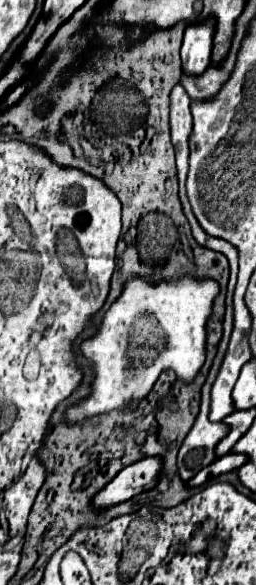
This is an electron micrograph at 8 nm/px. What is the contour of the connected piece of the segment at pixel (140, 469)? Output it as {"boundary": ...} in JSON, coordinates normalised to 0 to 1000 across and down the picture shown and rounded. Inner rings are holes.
{"boundary":[[[566,783],[512,797],[488,797],[410,834],[395,834],[379,851],[363,851],[363,872],[418,872],[449,862],[512,855],[566,838],[590,838],[613,827],[621,803],[621,783]]]}

